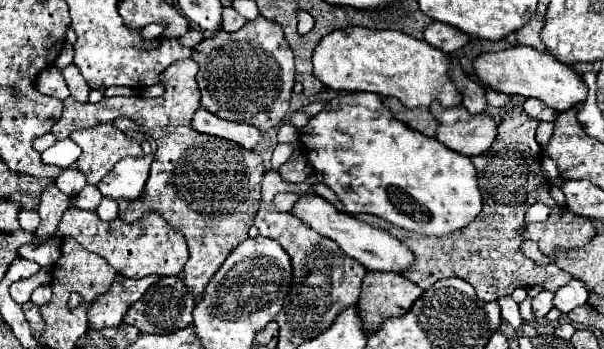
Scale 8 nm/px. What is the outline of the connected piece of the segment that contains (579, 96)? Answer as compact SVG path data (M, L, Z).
M515 45L499 53L483 53L473 63L477 77L493 91L507 93L507 95L521 95L521 97L535 97L541 99L547 107L555 113L567 111L587 99L587 85L583 83L581 75L571 65L561 63L547 51L537 51L533 47Z

